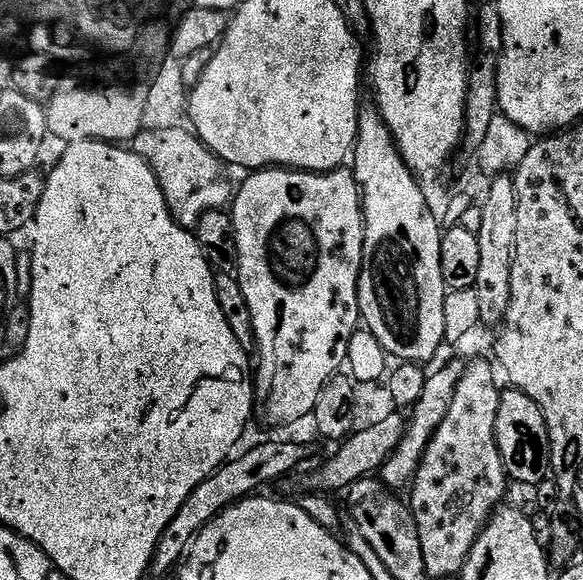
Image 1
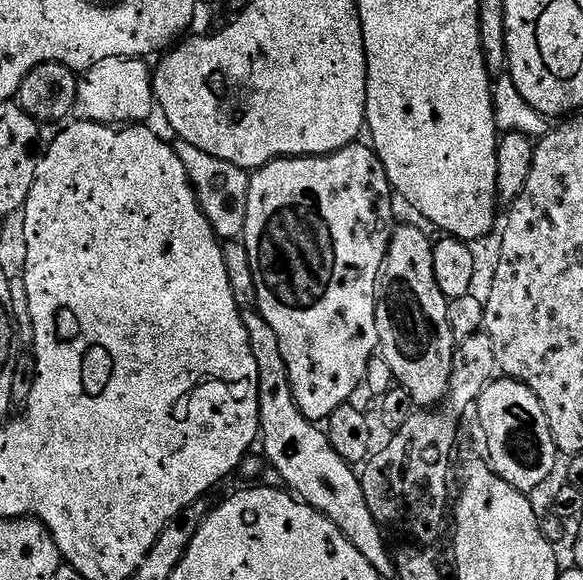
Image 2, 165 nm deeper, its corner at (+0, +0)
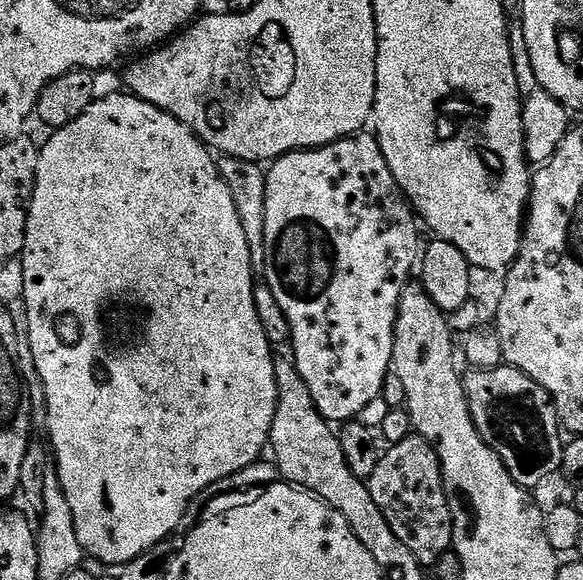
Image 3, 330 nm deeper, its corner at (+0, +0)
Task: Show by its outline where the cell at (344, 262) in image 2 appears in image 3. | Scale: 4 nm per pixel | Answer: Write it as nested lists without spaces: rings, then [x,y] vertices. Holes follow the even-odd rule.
[[[357,134],[344,140],[336,140],[333,144],[325,144],[322,148],[290,152],[271,161],[266,175],[266,230],[264,231],[264,263],[263,283],[267,284],[274,294],[274,299],[281,307],[282,313],[289,323],[291,343],[291,359],[296,365],[302,382],[310,389],[310,398],[314,398],[314,406],[321,416],[329,422],[347,422],[357,419],[360,411],[364,410],[374,398],[384,391],[384,379],[390,374],[392,367],[392,347],[394,346],[394,326],[396,311],[405,284],[409,283],[411,274],[418,264],[422,252],[420,236],[416,233],[418,220],[413,209],[404,198],[394,174],[390,174],[390,166],[386,166],[386,158],[382,154],[380,144],[375,135]]]

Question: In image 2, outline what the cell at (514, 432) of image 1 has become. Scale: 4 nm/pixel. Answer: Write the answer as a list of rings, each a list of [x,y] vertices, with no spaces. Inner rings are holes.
[[[507,378],[493,379],[476,401],[474,416],[475,412],[484,431],[484,444],[488,447],[486,456],[492,470],[510,482],[510,486],[531,490],[557,471],[558,449],[554,434],[550,434],[546,410],[542,410],[542,402],[538,402],[536,395],[525,384]]]

